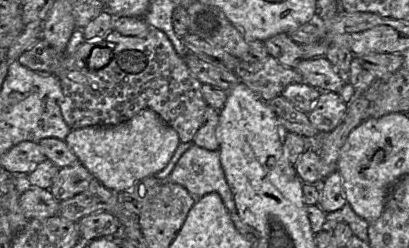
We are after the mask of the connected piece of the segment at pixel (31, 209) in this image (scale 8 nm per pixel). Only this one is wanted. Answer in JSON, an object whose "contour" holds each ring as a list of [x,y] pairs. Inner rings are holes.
{"contour":[[[21,187],[19,205],[28,220],[57,216],[60,209],[50,190],[39,187]]]}

